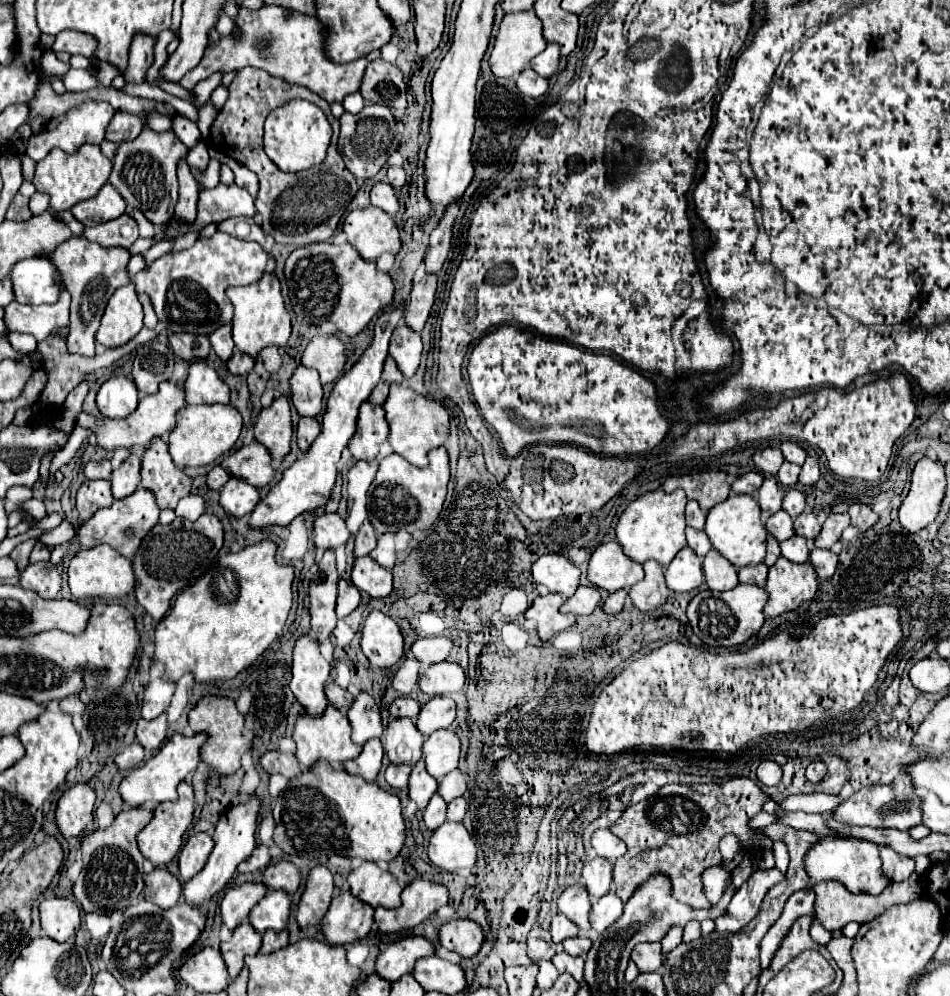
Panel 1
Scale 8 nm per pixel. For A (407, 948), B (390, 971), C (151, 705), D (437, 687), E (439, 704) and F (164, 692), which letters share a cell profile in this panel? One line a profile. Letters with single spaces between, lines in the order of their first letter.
A B
C F
D
E

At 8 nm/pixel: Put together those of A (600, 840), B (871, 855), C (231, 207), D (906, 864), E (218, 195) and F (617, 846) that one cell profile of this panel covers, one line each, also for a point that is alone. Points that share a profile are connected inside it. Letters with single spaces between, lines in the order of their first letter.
A F
B
C E
D

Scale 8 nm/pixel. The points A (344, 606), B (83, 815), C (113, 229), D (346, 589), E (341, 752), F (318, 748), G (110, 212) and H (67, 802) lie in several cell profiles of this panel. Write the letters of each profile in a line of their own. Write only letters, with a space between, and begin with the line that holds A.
A D
B H
C
E F
G

